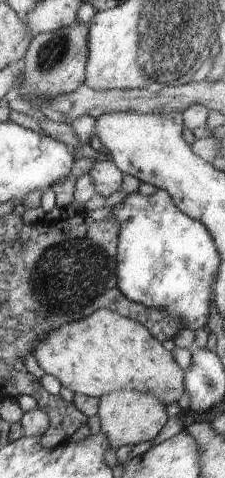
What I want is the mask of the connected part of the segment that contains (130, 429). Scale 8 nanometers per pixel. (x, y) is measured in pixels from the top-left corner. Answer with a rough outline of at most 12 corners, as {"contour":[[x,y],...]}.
{"contour":[[118,390],[99,399],[111,447],[153,440],[168,421],[151,393]]}

